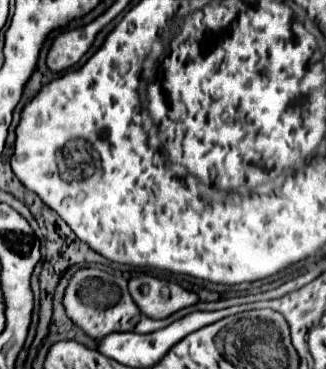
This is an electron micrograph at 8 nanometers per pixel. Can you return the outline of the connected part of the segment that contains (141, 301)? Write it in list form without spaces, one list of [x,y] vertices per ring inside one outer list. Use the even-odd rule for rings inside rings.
[[[148,274],[132,278],[128,282],[128,290],[136,306],[148,318],[168,318],[170,314],[178,312],[180,308],[192,306],[198,302],[198,296],[180,288],[174,282],[166,282]],[[162,288],[168,290],[168,296],[162,296]]]

